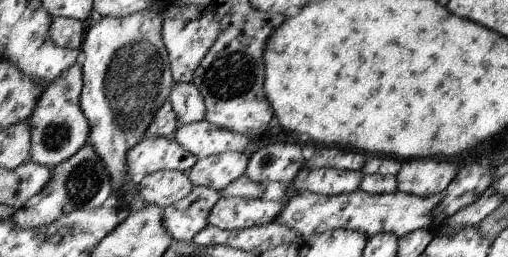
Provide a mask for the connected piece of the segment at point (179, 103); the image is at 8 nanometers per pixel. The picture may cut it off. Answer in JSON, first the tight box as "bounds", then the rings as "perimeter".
{"bounds":[166,82,206,126],"perimeter":[[[175,82],[166,101],[171,103],[178,126],[205,120],[206,103],[203,101],[201,91],[192,82]]]}

